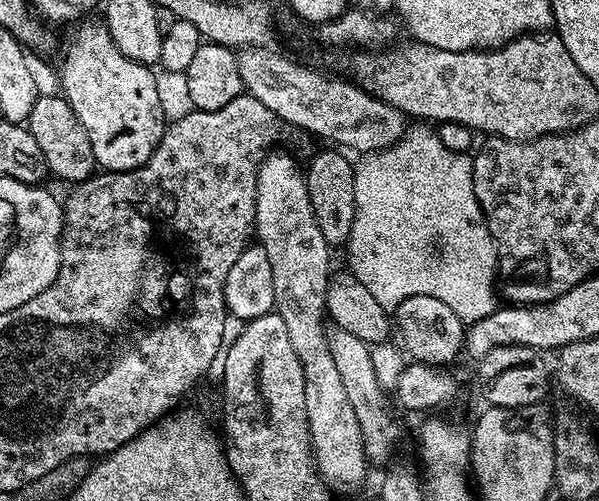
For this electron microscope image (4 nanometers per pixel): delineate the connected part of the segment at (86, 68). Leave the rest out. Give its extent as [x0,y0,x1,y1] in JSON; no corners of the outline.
[57,20,167,173]

